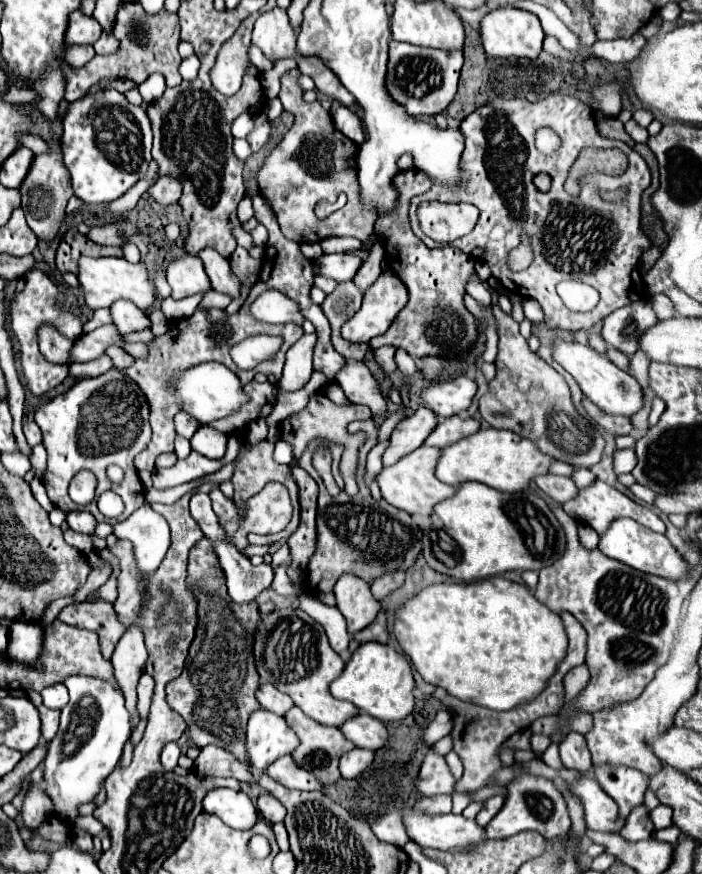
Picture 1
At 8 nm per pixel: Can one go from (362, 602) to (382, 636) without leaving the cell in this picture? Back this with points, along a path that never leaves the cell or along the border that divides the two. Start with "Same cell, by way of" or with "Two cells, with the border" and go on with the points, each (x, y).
Two cells, with the border (352, 636), (356, 635), (358, 632), (361, 632), (370, 624), (373, 624), (375, 622), (375, 619), (377, 619), (377, 615), (382, 610)

